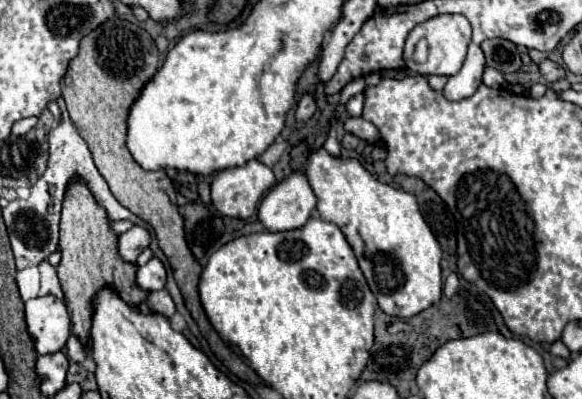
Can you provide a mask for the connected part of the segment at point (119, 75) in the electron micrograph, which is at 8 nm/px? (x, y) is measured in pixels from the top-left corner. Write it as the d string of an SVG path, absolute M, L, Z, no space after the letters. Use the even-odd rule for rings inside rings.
M113 17L103 23L103 29L97 27L89 35L81 39L79 53L69 61L67 73L61 79L63 87L63 99L67 103L67 111L79 131L79 135L87 141L89 151L93 155L93 161L99 169L99 173L109 183L115 199L127 207L131 213L139 215L143 221L147 221L159 239L159 247L167 255L175 281L185 297L185 305L191 311L191 317L199 325L203 337L209 341L213 353L217 359L239 379L247 383L259 383L261 379L255 375L255 371L219 337L219 333L209 323L201 301L199 301L199 277L201 277L201 265L193 259L185 233L183 233L183 217L177 211L175 203L175 189L171 179L165 175L165 171L145 171L141 169L131 153L125 147L125 131L127 131L127 113L135 97L139 95L141 87L155 75L159 67L159 51L155 47L155 41L151 35L125 19Z

